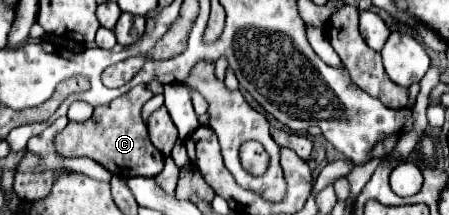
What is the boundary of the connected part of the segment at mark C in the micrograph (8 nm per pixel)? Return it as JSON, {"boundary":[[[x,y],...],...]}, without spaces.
{"boundary":[[[135,86],[125,96],[97,106],[87,122],[69,122],[53,140],[55,150],[63,158],[87,156],[105,166],[115,176],[157,176],[161,170],[161,152],[151,144],[147,126],[141,120],[141,106],[153,96],[147,86]]]}

